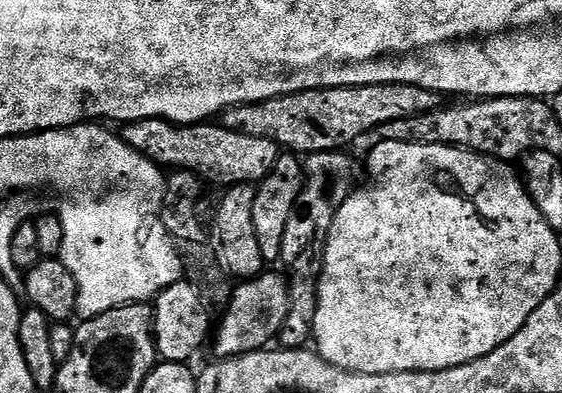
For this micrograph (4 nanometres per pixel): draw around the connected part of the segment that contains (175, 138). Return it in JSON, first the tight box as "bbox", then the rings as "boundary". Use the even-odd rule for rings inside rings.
{"bbox":[119,118,279,187],"boundary":[[[144,118],[134,122],[126,122],[120,127],[119,137],[133,150],[139,151],[144,158],[157,163],[158,167],[173,166],[177,170],[189,170],[198,174],[210,184],[222,182],[222,187],[240,186],[242,184],[257,184],[265,175],[273,171],[279,157],[279,147],[266,138],[247,136],[239,132],[231,132],[226,126],[220,124],[194,124],[192,126],[179,126],[175,122],[167,122],[164,118]]]}

